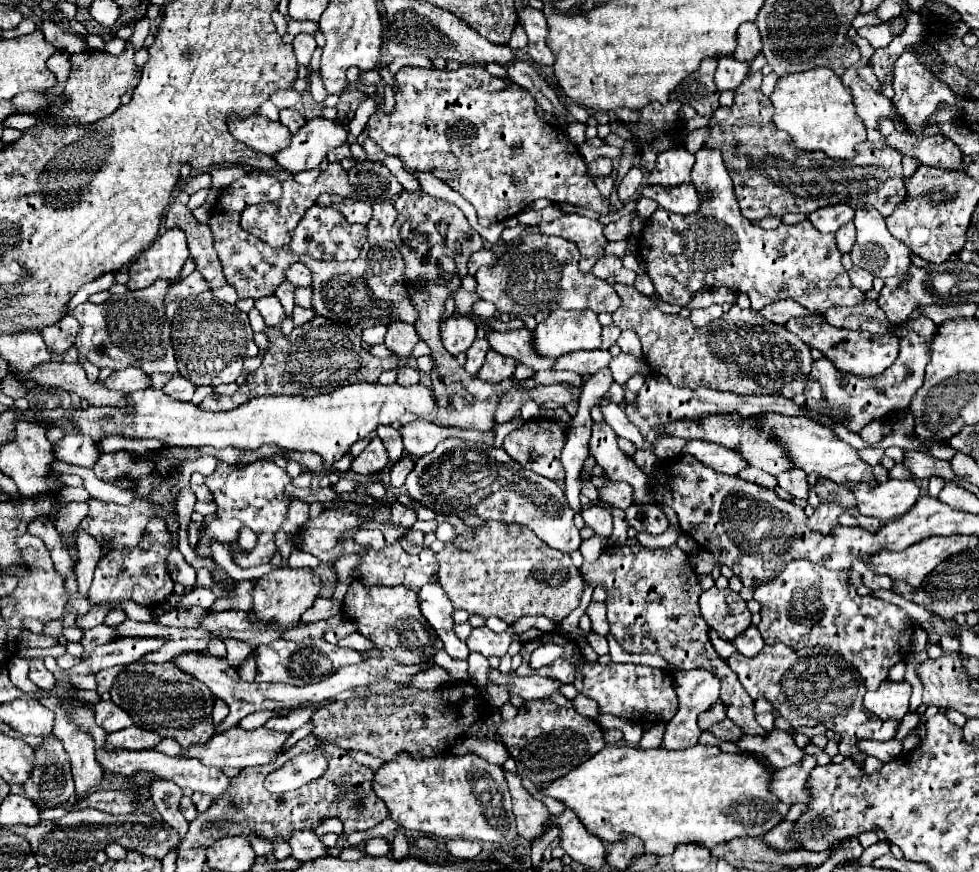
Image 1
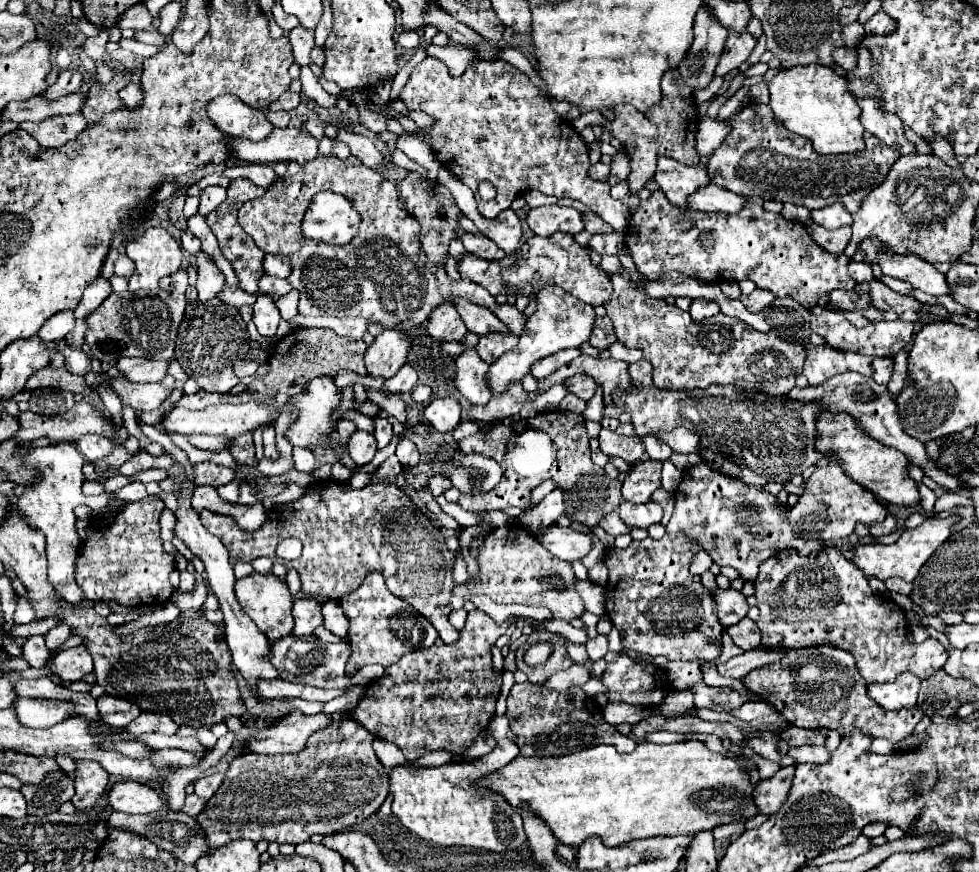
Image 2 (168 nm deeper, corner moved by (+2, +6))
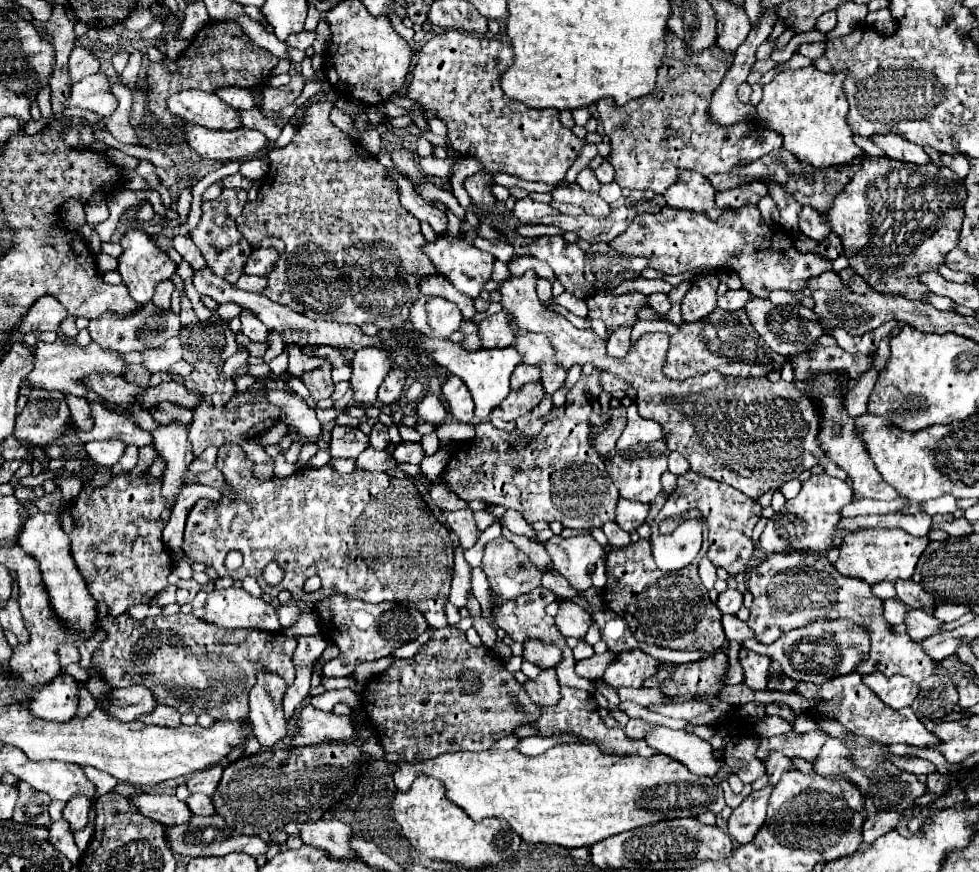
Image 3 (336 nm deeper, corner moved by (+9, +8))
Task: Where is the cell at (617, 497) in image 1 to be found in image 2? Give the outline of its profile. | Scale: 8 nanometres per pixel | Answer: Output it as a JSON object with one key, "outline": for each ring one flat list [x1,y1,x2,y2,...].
{"outline":[[645,460,639,466,633,466,623,482,623,498,627,502,647,502,651,494,661,486,661,462]]}

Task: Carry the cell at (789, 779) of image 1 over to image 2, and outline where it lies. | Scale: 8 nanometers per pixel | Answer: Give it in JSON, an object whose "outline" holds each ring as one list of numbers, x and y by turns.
{"outline":[[795,764,781,768,775,776,761,780,755,788,755,804,759,806,761,814,775,814,789,796,789,786,793,782]]}

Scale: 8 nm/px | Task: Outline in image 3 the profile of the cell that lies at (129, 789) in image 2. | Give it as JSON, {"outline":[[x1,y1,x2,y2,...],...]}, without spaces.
{"outline":[[140,794,134,798,134,806,148,818,162,822,164,826,186,824,192,818,190,808,176,796,166,794]]}

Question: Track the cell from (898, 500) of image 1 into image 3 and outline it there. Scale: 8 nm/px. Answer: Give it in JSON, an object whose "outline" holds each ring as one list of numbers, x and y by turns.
{"outline":[[828,474,810,476,802,484,802,490,796,498,788,500,780,512,768,518,768,524,760,536,760,548,766,552,784,552,784,550,806,550,806,552,826,552,832,546,836,534,836,524,840,520,840,508,852,500,852,490,846,482,832,478]]}

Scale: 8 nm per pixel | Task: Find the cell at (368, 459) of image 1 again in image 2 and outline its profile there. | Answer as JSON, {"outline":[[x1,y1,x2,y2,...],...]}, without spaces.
{"outline":[[355,432,351,440,347,442,347,452,353,458,357,466,369,464,377,452,377,440,373,434,367,432]]}

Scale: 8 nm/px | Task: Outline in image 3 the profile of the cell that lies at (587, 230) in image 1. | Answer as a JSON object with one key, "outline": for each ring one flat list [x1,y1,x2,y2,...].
{"outline":[[522,198,522,200,516,200,516,206,512,210,512,214,522,222,522,224,528,224,530,220,534,218,542,218,542,216,548,216,548,214,558,214,550,204,542,204,542,202,536,202,532,198]]}

